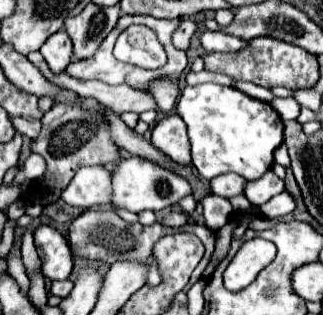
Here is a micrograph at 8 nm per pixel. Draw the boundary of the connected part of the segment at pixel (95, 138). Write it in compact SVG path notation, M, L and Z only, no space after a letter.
M80 100L74 104L54 104L42 118L42 132L32 142L32 150L44 156L48 170L42 176L44 180L36 182L34 192L46 192L50 188L66 188L74 172L82 166L106 166L120 160L118 148L110 148L110 126L102 110L84 108Z

